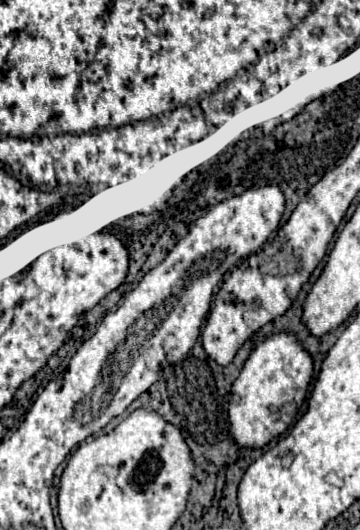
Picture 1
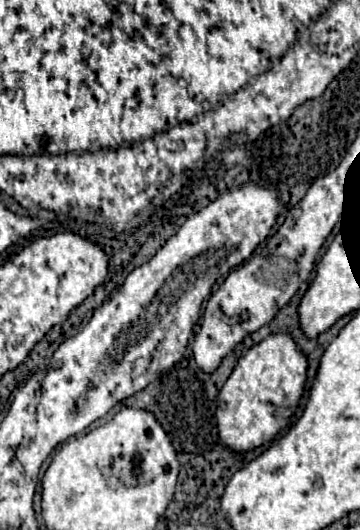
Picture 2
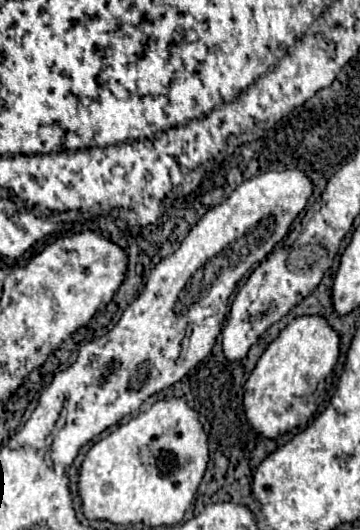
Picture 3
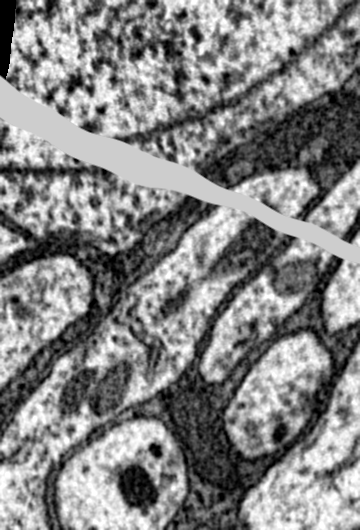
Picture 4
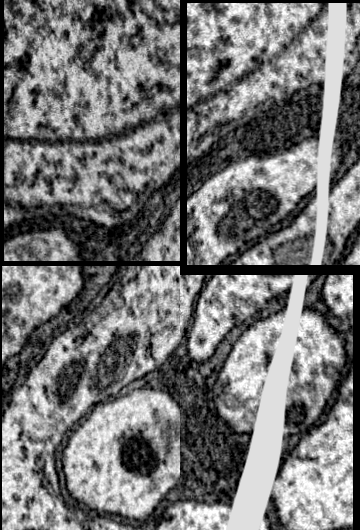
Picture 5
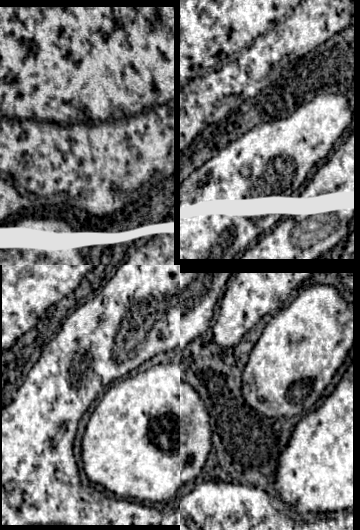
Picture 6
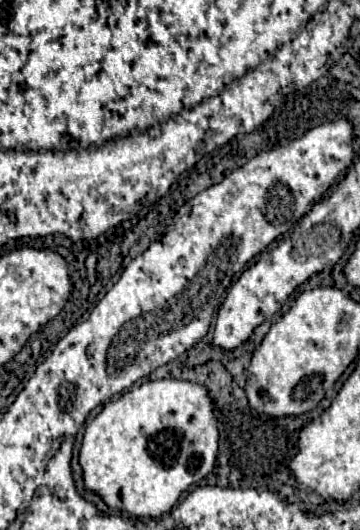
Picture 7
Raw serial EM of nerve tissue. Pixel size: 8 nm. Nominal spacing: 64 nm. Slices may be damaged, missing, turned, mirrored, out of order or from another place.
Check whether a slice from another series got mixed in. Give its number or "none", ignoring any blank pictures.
none

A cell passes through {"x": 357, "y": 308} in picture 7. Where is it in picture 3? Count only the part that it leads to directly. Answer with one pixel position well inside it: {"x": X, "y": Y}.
{"x": 293, "y": 375}

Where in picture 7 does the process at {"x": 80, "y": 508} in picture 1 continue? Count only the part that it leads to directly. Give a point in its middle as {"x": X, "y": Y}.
{"x": 140, "y": 454}

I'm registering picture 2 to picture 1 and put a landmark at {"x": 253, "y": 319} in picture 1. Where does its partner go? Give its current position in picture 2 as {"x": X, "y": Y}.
{"x": 242, "y": 327}

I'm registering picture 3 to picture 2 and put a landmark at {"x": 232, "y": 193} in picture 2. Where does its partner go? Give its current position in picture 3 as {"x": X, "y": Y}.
{"x": 250, "y": 188}

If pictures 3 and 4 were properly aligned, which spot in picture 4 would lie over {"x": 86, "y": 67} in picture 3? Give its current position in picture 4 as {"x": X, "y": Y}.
{"x": 85, "y": 61}

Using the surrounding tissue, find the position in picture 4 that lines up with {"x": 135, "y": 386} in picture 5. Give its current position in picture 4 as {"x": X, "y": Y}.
{"x": 136, "y": 409}

